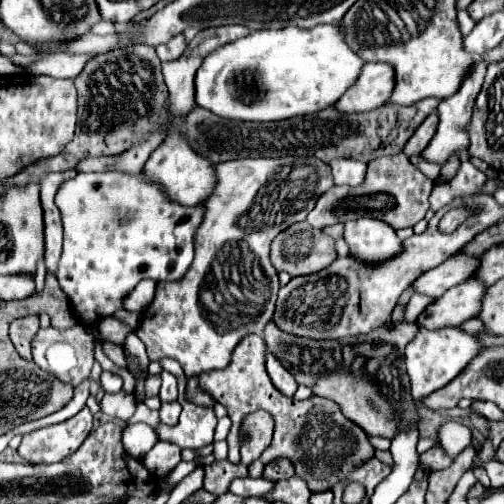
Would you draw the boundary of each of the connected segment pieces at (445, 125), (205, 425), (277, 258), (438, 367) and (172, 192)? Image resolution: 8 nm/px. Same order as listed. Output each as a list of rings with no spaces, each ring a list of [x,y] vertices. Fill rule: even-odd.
[[[483,60],[475,62],[469,72],[465,74],[463,78],[463,84],[461,88],[451,96],[451,98],[445,98],[441,100],[437,112],[439,112],[439,126],[437,126],[437,132],[435,136],[431,138],[429,146],[421,152],[421,158],[431,162],[431,164],[437,164],[437,166],[443,166],[445,162],[449,162],[451,156],[459,156],[463,150],[469,148],[469,132],[467,132],[467,126],[471,122],[471,114],[473,114],[473,104],[477,100],[477,94],[481,92],[481,86],[483,86],[483,78],[485,78],[485,72],[487,72],[487,64]]]
[[[161,358],[159,364],[163,370],[171,372],[179,380],[179,404],[183,406],[179,424],[169,430],[161,430],[161,440],[173,442],[179,448],[189,448],[189,450],[201,450],[207,444],[213,444],[213,430],[217,424],[217,418],[213,414],[213,408],[199,408],[183,398],[187,378],[183,378],[183,370],[179,370],[179,362],[171,358]]]
[[[299,222],[289,226],[283,234],[279,234],[275,238],[275,242],[271,244],[271,262],[275,264],[275,268],[281,272],[289,272],[291,276],[305,276],[305,274],[315,274],[323,268],[327,268],[329,264],[333,264],[337,260],[337,250],[335,250],[335,240],[325,234],[323,230],[315,230],[313,226],[309,226],[309,222]]]
[[[447,328],[447,330],[437,330],[437,332],[419,330],[405,350],[407,374],[411,378],[411,396],[419,400],[439,390],[441,386],[449,384],[477,352],[479,352],[479,342],[473,336],[461,332],[459,328]]]
[[[179,134],[165,138],[163,144],[155,152],[151,152],[149,160],[145,162],[143,176],[151,182],[157,182],[163,188],[163,192],[167,194],[167,198],[181,206],[201,204],[203,198],[207,198],[207,194],[211,194],[211,190],[215,188],[213,164],[207,162],[207,158],[195,154],[187,146],[187,142],[183,142],[183,138],[179,138]]]

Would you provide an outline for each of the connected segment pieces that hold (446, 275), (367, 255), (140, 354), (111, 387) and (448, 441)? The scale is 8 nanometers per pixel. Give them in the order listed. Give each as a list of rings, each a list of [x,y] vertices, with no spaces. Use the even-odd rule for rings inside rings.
[[[455,254],[455,256],[447,258],[443,264],[439,264],[437,268],[421,274],[411,284],[411,288],[417,294],[429,296],[429,298],[439,298],[451,286],[465,282],[473,274],[473,270],[477,270],[475,258],[463,258],[463,254]]]
[[[375,218],[345,222],[345,240],[355,258],[371,262],[385,256],[395,256],[395,252],[401,250],[401,240],[397,238],[395,230]]]
[[[131,332],[131,334],[127,336],[127,340],[125,340],[125,348],[127,348],[135,358],[139,358],[139,362],[143,362],[143,370],[147,370],[147,366],[149,366],[147,350],[145,350],[143,342],[139,342],[139,338],[135,336],[135,332]]]
[[[102,371],[100,384],[103,386],[103,390],[105,390],[105,392],[117,392],[117,390],[121,390],[123,380],[121,380],[121,376],[119,376],[119,374],[115,374],[115,372]]]
[[[447,422],[439,428],[439,438],[447,456],[457,458],[471,444],[471,430],[459,422]]]

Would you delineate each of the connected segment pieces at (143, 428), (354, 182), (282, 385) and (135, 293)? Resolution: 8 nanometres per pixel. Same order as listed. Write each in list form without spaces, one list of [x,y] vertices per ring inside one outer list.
[[[135,422],[135,424],[127,424],[123,428],[121,442],[123,442],[123,448],[127,450],[129,456],[143,458],[155,446],[157,434],[155,434],[155,430],[149,424]]]
[[[339,158],[331,162],[331,170],[333,170],[333,178],[337,186],[359,186],[365,180],[367,164],[359,160]]]
[[[267,352],[267,374],[279,392],[283,392],[285,396],[293,396],[293,392],[297,390],[297,382],[293,374],[285,370],[279,358],[275,358],[271,352]]]
[[[141,280],[123,300],[123,308],[125,310],[133,310],[133,312],[143,312],[147,308],[147,304],[153,298],[153,290],[155,290],[155,282],[153,280]]]

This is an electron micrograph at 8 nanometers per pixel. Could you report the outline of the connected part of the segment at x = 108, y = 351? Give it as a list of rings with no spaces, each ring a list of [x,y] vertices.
[[[103,342],[101,344],[103,346],[103,352],[105,352],[105,356],[113,362],[113,364],[117,364],[119,368],[125,368],[125,356],[123,356],[123,347],[119,346],[119,344],[115,344],[115,342]]]

